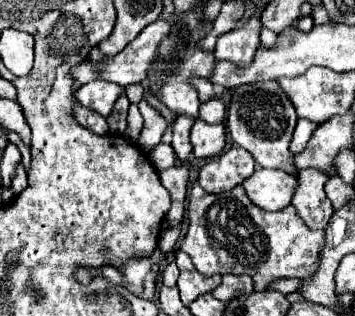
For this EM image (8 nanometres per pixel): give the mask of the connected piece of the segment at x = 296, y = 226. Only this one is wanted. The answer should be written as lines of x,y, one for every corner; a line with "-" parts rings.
195,182
187,216
189,230
181,242
181,250
191,256
195,268
207,276
249,274
255,290
265,290
275,278
307,276
307,268
315,264
315,256
319,256
319,248
323,248
325,232
311,230
291,204
279,212
261,210
247,198
241,186
221,194
207,194

